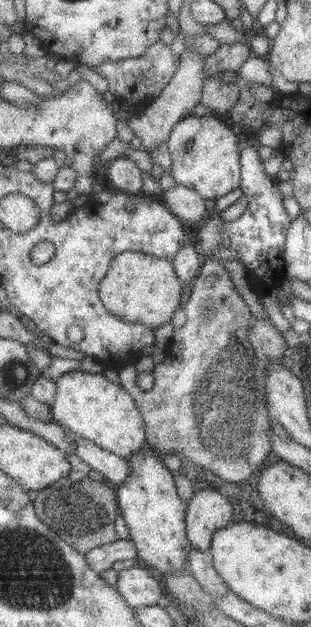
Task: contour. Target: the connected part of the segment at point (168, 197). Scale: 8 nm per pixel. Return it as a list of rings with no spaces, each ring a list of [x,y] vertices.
[[[179,183],[165,191],[163,198],[171,213],[182,221],[201,221],[212,213],[207,209],[204,197]]]

